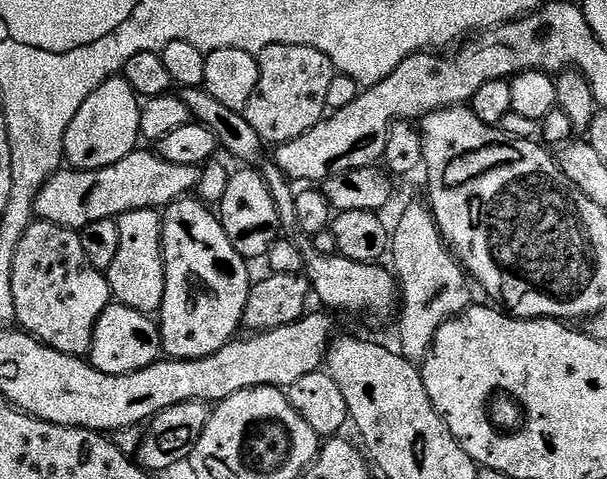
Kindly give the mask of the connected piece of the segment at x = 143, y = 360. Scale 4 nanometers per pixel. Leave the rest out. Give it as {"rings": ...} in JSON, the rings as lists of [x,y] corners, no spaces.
{"rings":[[[111,302],[95,322],[93,341],[87,357],[95,370],[103,374],[129,376],[162,359],[163,345],[158,321],[152,315]]]}

